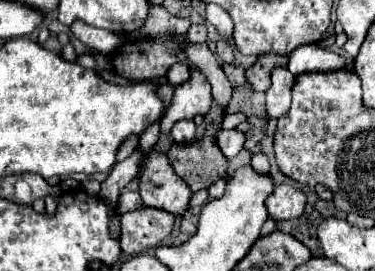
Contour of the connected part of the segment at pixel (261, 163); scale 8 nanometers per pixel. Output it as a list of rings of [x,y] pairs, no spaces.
[[[257,151],[257,153],[253,155],[251,165],[253,165],[253,169],[259,171],[259,173],[267,173],[267,171],[269,171],[269,159],[267,159],[267,155],[265,155],[263,151]]]

